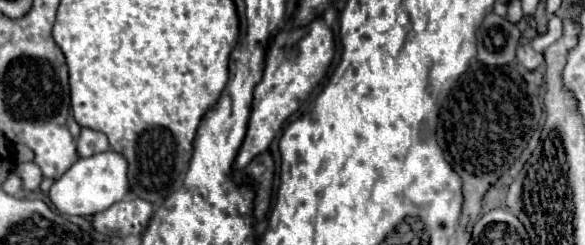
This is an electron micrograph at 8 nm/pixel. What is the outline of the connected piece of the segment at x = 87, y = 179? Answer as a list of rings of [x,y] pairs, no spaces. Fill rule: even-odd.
[[[106,150],[88,158],[78,158],[50,188],[50,202],[56,206],[60,214],[76,214],[76,216],[92,216],[110,208],[114,202],[122,200],[128,194],[126,180],[126,160],[114,152]]]

